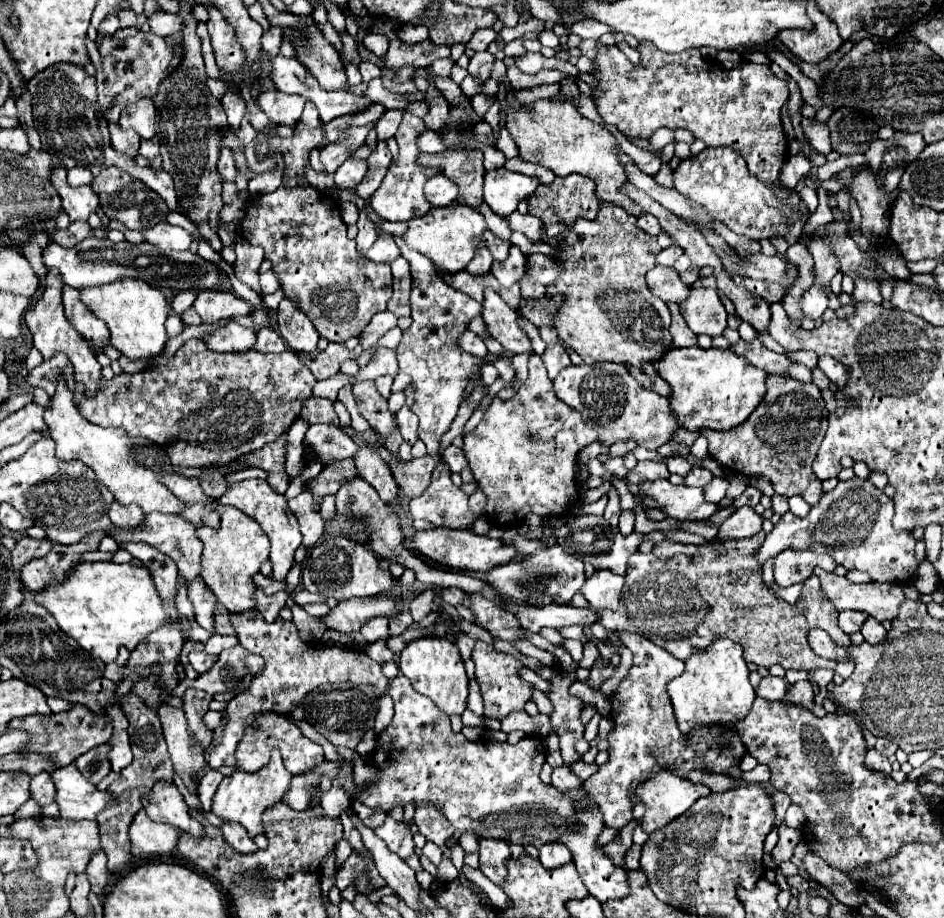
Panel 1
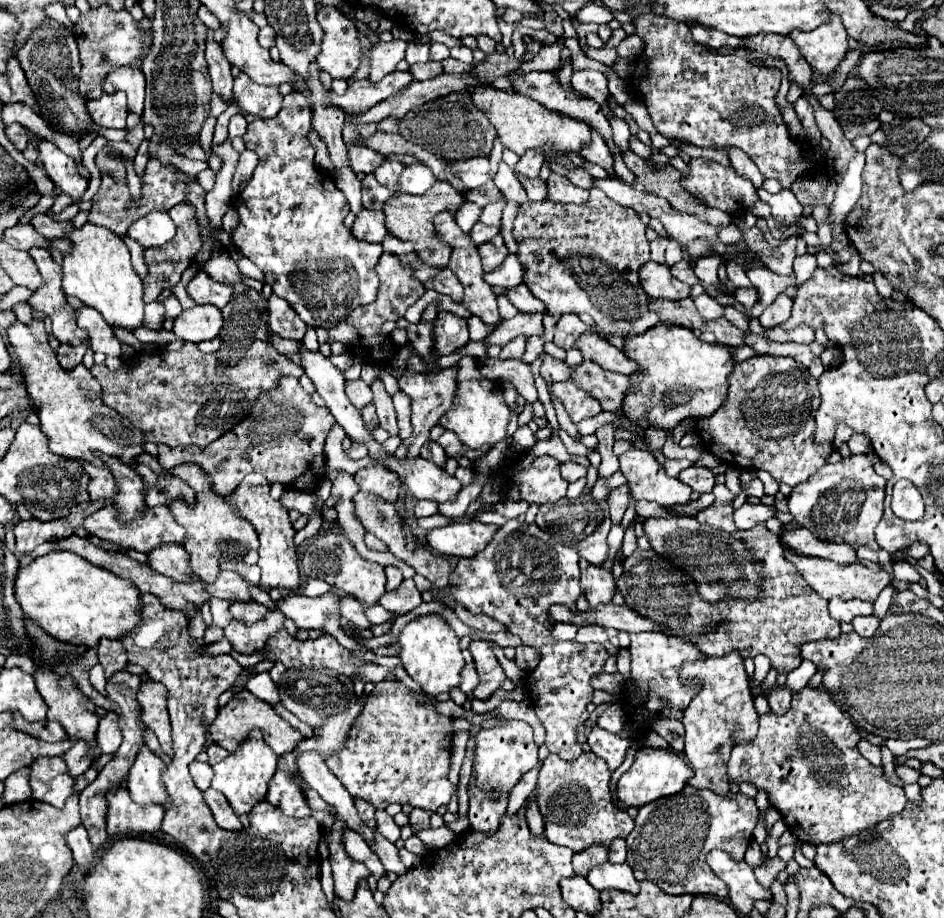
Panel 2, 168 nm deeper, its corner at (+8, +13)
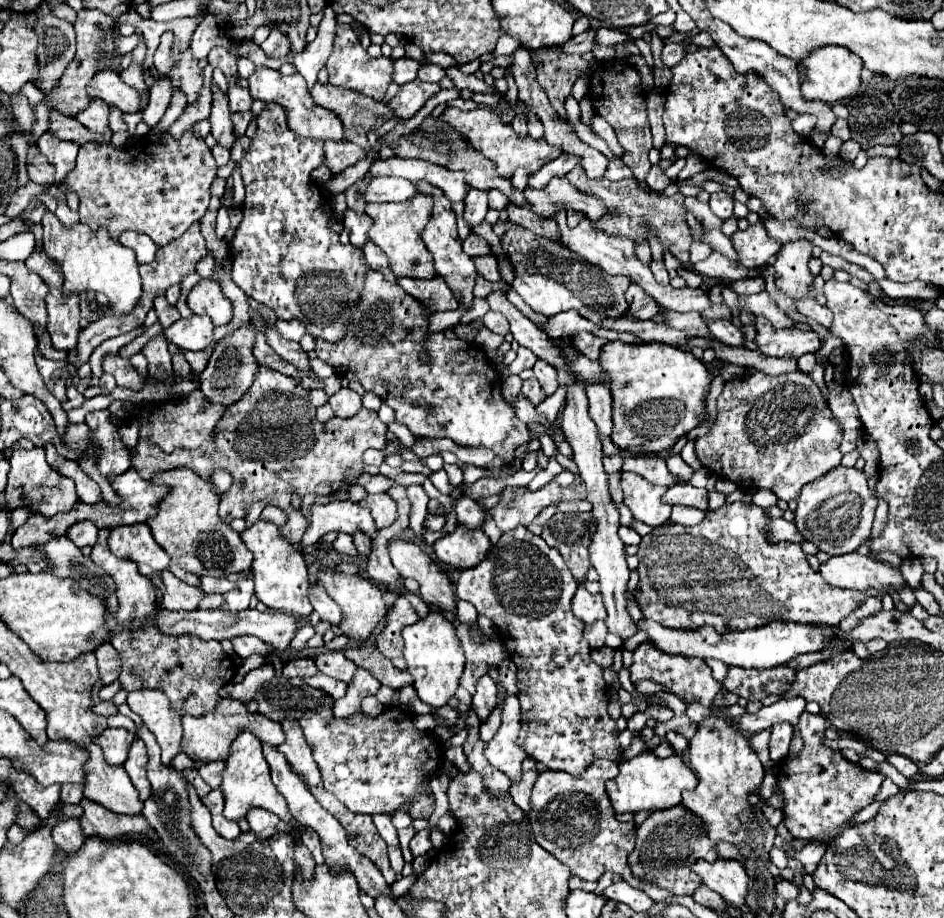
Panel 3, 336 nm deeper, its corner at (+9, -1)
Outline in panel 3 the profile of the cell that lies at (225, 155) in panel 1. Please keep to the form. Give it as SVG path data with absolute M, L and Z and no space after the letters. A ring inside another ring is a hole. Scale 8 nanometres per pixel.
M232 114L232 124L234 124L234 136L240 138L246 132L246 126L250 124L252 114Z

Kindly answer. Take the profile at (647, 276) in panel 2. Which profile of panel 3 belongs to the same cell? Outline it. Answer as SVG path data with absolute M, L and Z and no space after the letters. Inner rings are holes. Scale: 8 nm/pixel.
M634 282L628 286L624 296L630 302L630 314L634 318L638 318L638 320L650 320L650 318L654 318L660 312L658 302L650 294L646 294L642 290L642 286L638 286Z

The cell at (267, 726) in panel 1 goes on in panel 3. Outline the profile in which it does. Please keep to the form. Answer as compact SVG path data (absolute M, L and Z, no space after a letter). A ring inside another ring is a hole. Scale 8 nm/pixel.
M224 698L218 702L218 708L210 714L204 714L200 718L194 716L182 716L182 726L184 726L184 736L182 736L182 752L186 752L194 762L200 760L202 764L212 762L212 760L226 760L230 754L230 744L234 742L234 738L244 732L250 730L254 732L254 736L264 742L264 744L272 744L272 746L280 746L284 742L284 730L278 722L272 722L270 718L262 716L262 714L254 714L248 712L246 704L240 700L232 700L232 698Z

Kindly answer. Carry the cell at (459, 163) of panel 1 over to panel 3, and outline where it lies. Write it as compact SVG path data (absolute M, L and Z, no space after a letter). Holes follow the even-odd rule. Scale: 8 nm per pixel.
M327 140L324 143L324 164L332 170L333 175L362 160L366 154L366 150L346 140Z

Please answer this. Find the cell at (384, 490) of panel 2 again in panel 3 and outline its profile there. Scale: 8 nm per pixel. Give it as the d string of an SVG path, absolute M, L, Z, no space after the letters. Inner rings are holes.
M382 492L382 494L368 494L358 504L370 508L370 512L374 514L374 522L378 522L378 528L390 526L398 518L396 502L386 492Z

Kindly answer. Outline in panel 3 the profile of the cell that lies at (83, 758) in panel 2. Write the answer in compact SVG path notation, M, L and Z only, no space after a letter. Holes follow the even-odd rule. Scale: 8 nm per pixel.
M64 784L60 798L64 804L78 804L82 800L82 784Z

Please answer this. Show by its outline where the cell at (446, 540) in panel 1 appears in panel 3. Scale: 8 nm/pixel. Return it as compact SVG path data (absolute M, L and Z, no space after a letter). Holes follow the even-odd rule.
M458 526L452 534L434 542L434 552L440 562L450 568L464 570L474 568L482 562L490 550L490 540L482 530L470 530L466 526Z

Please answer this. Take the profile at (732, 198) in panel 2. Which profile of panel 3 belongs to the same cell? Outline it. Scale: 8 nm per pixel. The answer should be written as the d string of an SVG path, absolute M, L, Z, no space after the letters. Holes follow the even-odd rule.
M722 190L714 192L714 194L710 194L710 208L716 216L726 220L734 214L734 198Z

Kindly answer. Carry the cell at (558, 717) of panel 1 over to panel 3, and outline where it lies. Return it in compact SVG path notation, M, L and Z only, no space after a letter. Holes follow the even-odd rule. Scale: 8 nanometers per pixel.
M518 526L516 530L504 532L498 544L492 546L484 562L470 570L462 570L456 582L456 598L474 604L478 614L490 618L494 626L504 634L504 646L518 666L518 700L522 704L522 742L528 756L542 762L548 770L560 770L568 774L582 774L596 758L618 760L622 748L616 746L618 728L606 712L606 682L602 678L602 666L590 658L590 646L582 636L584 622L574 618L570 610L572 596L578 582L566 568L558 550L550 548L540 536L528 528Z

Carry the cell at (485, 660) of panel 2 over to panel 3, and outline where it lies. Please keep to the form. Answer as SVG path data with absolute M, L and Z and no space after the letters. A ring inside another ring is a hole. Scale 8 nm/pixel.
M482 676L476 682L476 694L472 696L472 710L476 712L476 716L480 718L480 722L486 722L488 714L494 710L496 706L496 694L498 688L492 682L490 676Z

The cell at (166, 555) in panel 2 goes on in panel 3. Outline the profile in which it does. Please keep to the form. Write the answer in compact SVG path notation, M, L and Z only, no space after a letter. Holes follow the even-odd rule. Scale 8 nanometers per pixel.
M148 524L118 526L110 532L108 544L114 554L134 560L138 564L140 574L146 578L160 578L160 574L168 570L170 556L152 538Z

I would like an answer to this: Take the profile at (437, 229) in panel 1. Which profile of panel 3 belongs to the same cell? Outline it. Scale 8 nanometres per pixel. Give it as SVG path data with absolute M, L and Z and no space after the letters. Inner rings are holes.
M416 194L410 202L404 202L404 204L372 202L366 206L366 214L374 220L374 226L370 228L368 238L386 252L386 256L390 258L390 268L398 278L408 276L408 278L428 280L436 276L434 262L430 262L430 252L422 242L422 230L430 222L432 206L434 206L434 198L428 194Z

